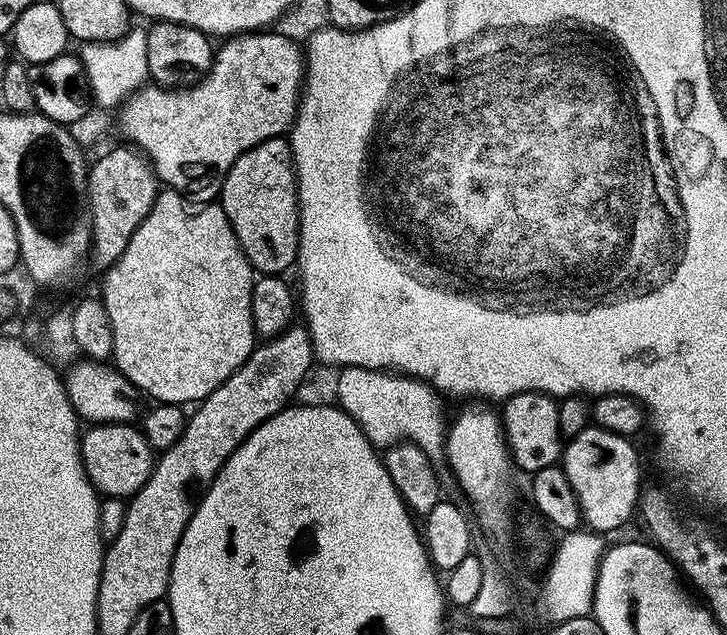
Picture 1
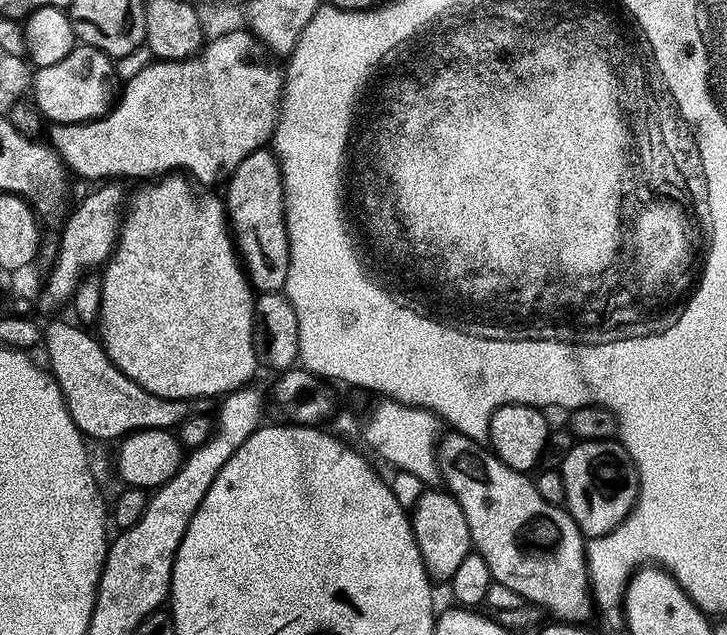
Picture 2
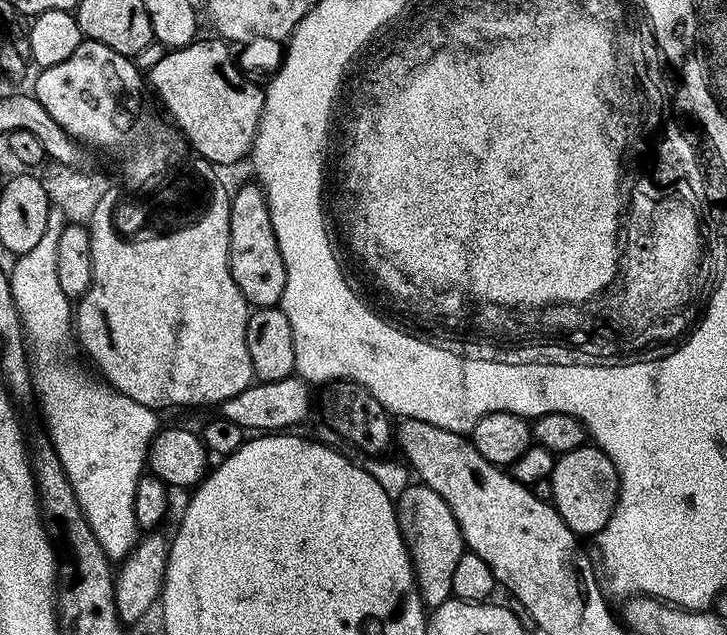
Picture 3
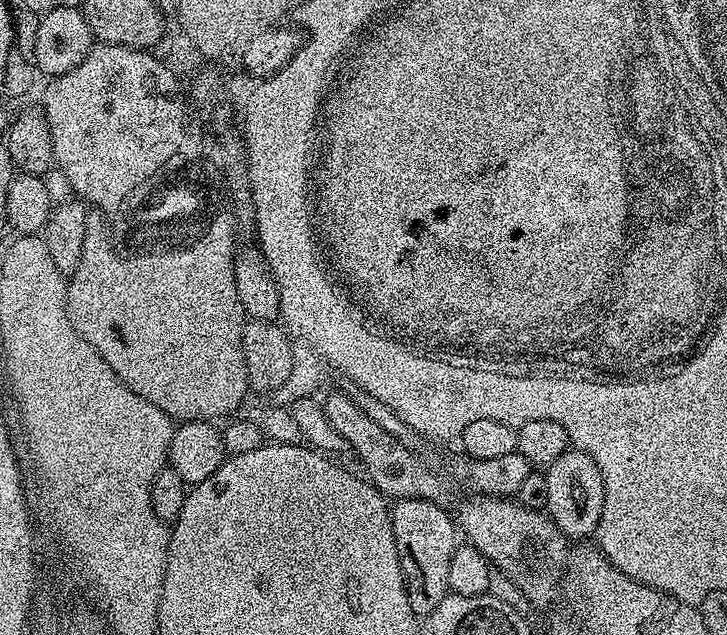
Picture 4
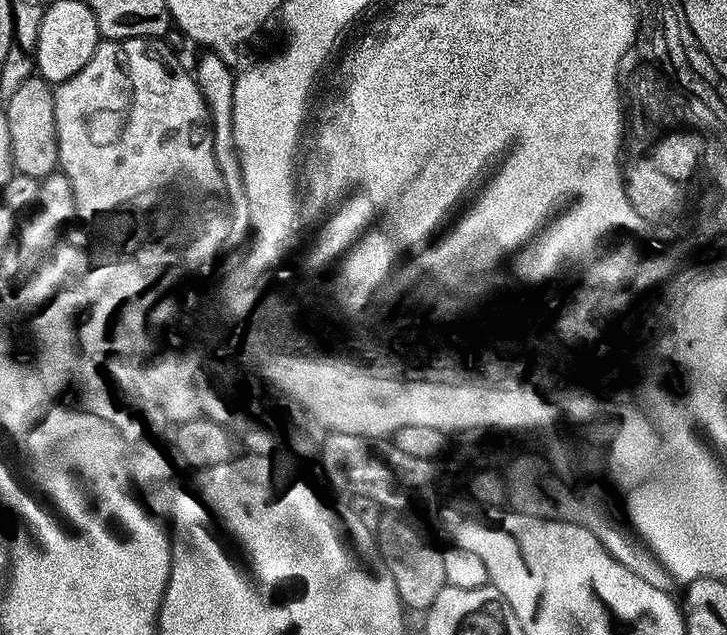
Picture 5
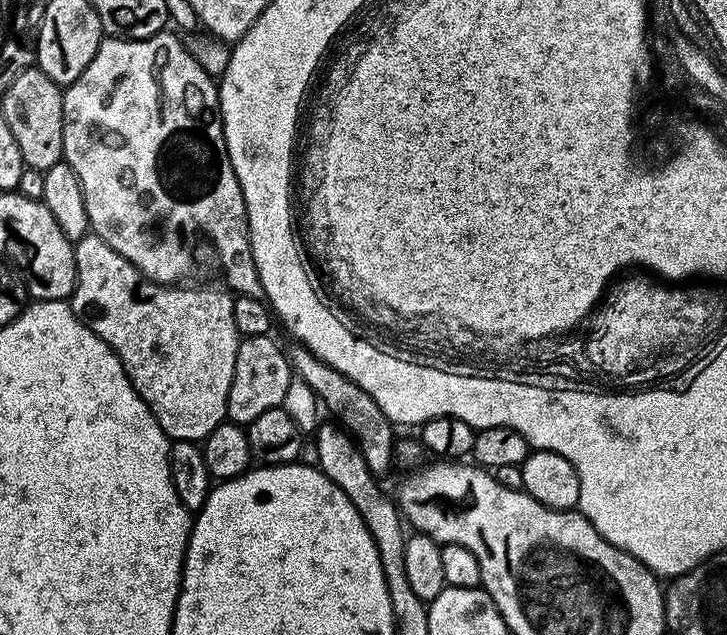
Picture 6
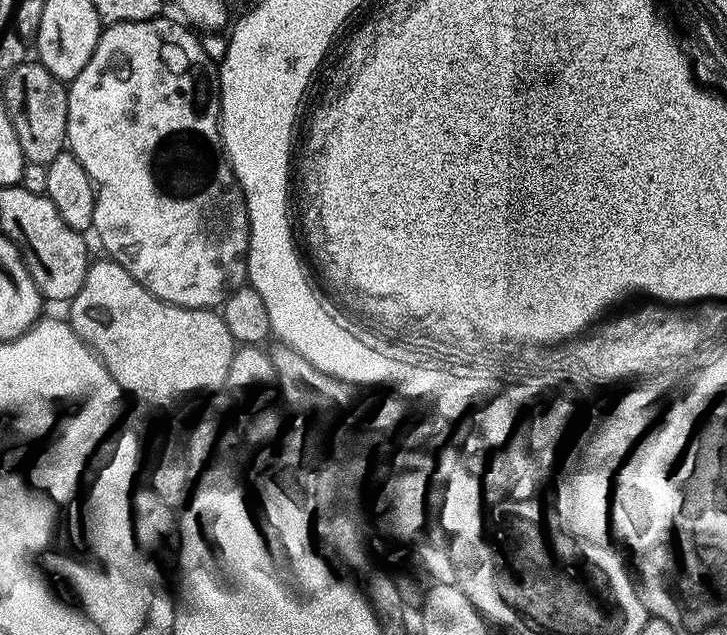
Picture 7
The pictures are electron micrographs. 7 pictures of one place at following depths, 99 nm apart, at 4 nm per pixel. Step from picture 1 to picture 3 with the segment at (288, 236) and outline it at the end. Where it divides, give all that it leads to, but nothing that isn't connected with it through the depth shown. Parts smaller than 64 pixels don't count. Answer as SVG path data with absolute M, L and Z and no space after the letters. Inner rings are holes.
M256 182L244 184L237 193L231 195L231 198L228 247L230 274L238 290L242 290L245 300L253 309L275 308L284 299L286 266L278 250L278 238L274 238L268 199L264 197L263 188Z

